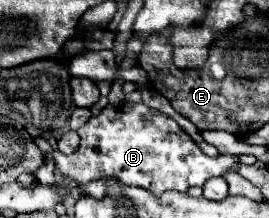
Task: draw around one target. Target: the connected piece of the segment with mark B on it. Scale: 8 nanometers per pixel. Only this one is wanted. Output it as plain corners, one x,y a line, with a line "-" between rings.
143,102
109,104
99,116
89,118
89,122
79,130
79,136
81,144
77,152
65,155
54,150
52,155
57,172
75,186
111,176
123,184
145,188
157,196
169,190
187,192
187,188
203,186
207,178
223,176
239,166
237,156
219,154
211,158
203,154
195,140
185,134
173,118
145,106

